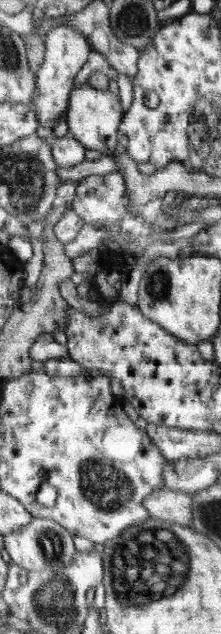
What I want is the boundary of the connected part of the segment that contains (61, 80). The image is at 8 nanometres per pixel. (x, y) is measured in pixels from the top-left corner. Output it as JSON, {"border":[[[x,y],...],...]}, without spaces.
{"border":[[[59,24],[57,28],[51,28],[51,32],[45,36],[46,57],[45,62],[36,71],[37,92],[33,96],[32,110],[37,116],[40,126],[53,129],[57,126],[59,118],[68,112],[73,84],[81,68],[87,64],[87,58],[91,54],[91,44],[87,42],[87,36],[79,30],[71,27],[71,24]]]}

